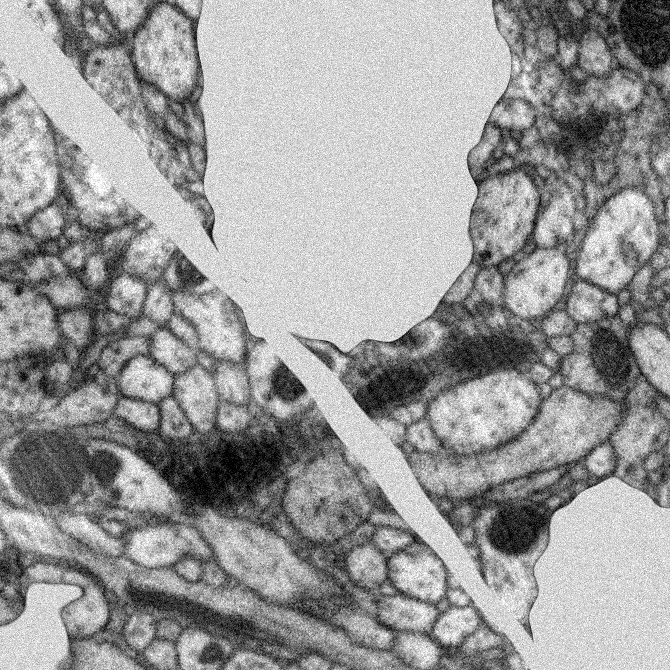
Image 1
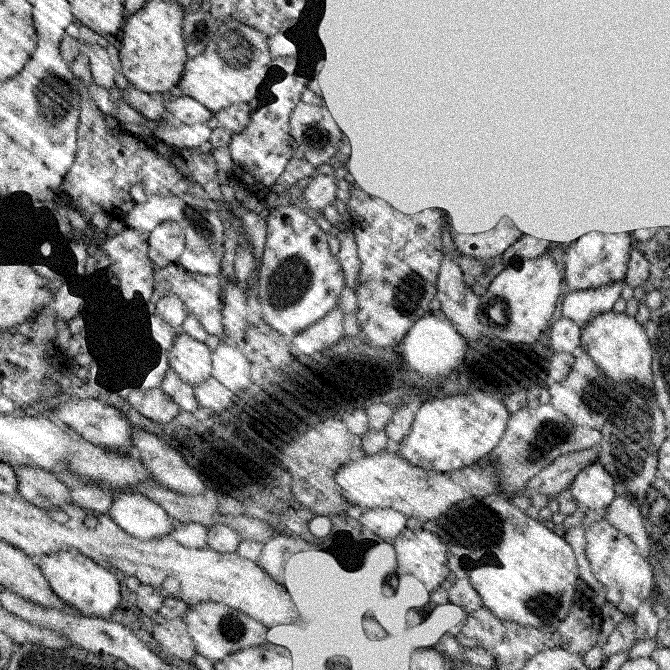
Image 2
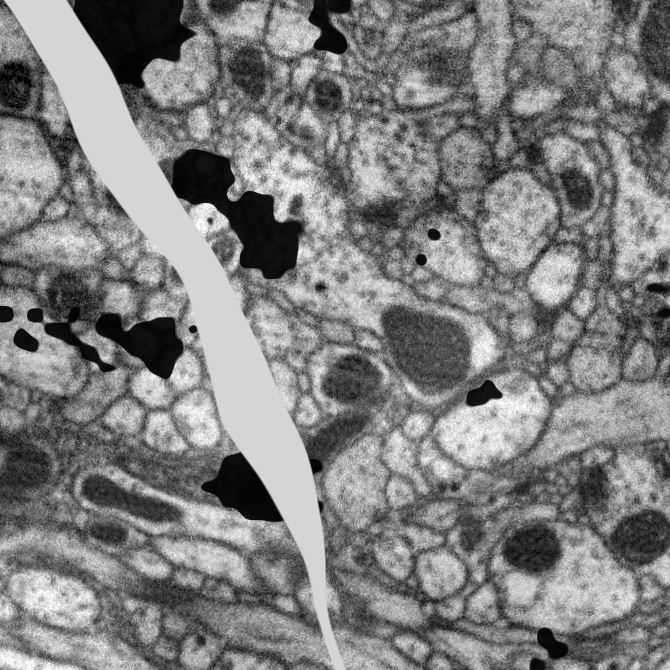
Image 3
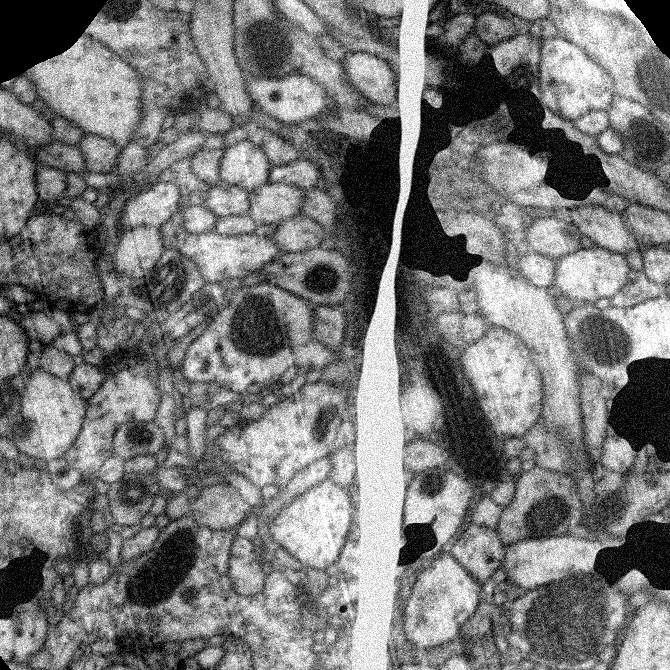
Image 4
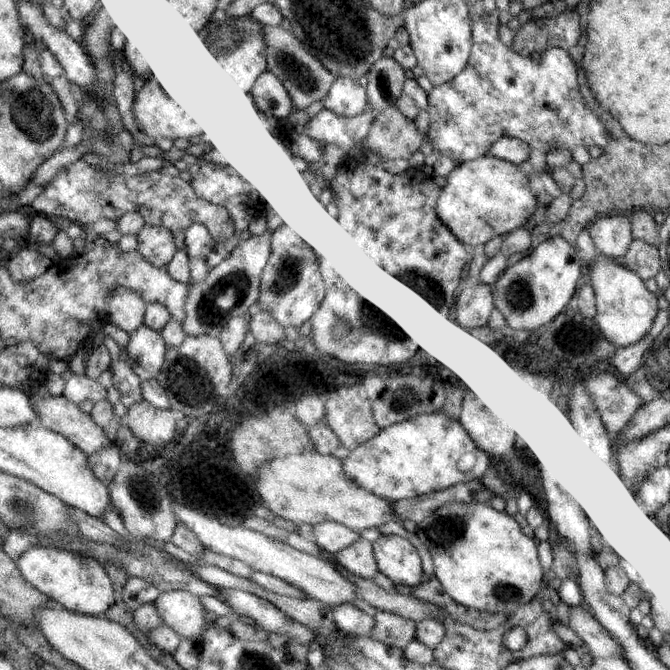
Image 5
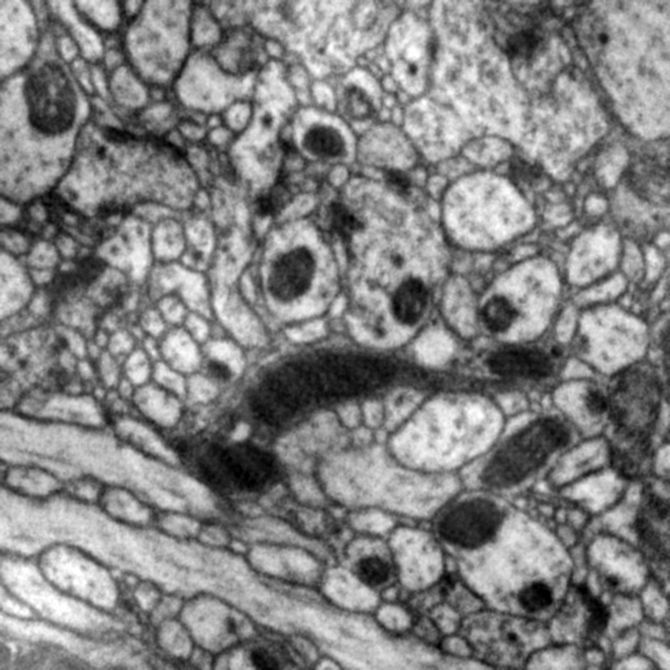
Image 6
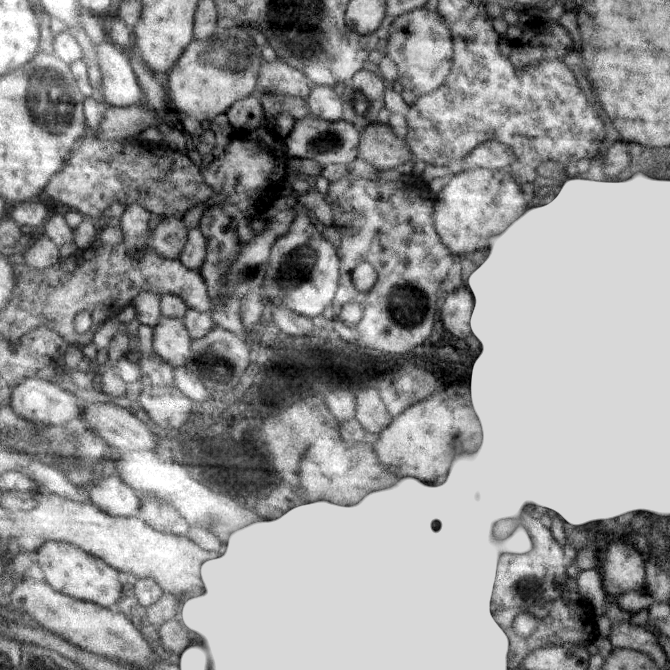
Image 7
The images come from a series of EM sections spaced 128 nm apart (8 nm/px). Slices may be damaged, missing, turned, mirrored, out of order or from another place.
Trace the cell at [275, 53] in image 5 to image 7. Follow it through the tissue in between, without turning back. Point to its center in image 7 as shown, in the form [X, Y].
[280, 78]

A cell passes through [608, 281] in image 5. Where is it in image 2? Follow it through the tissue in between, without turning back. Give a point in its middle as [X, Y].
[623, 350]

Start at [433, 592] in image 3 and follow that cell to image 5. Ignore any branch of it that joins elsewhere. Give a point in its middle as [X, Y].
[398, 559]

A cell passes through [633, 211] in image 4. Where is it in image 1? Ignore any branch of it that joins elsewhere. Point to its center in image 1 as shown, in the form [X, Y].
[421, 651]

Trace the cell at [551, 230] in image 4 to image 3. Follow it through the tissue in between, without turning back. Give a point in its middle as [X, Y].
[398, 558]

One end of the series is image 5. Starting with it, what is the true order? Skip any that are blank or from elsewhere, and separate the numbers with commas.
5, 7, 6, 2, 4, 1, 3

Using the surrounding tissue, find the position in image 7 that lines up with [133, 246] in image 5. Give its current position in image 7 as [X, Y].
[145, 235]

